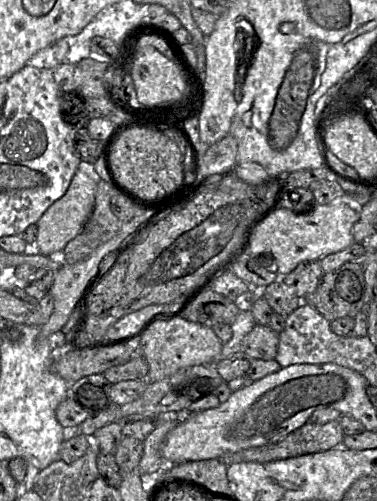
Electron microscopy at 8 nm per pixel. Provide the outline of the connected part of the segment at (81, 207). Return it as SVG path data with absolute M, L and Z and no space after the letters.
M77 170L66 193L55 201L37 222L38 234L35 250L43 255L61 253L65 246L83 229L89 219L94 203L97 182L87 174Z

